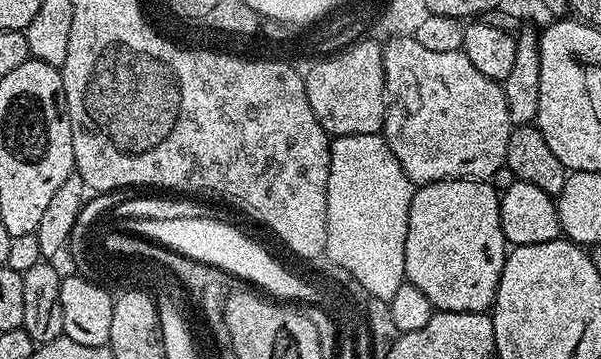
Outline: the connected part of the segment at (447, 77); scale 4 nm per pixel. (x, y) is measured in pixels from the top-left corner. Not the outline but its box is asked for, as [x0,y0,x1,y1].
[383,37,511,184]

